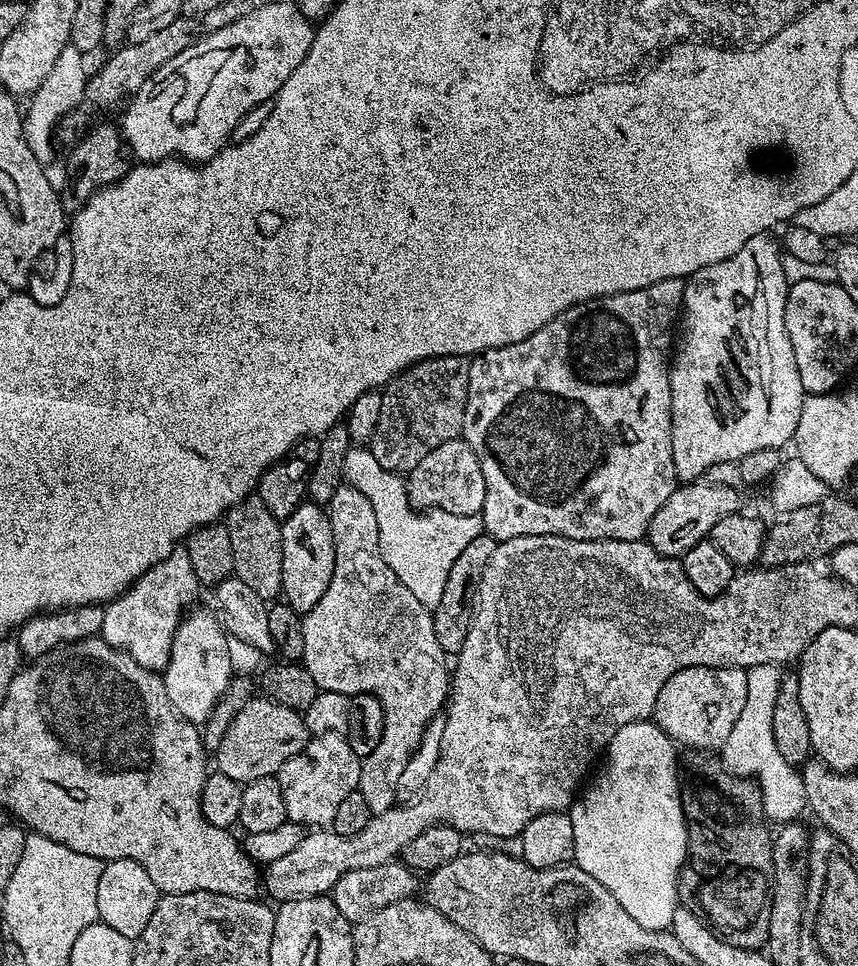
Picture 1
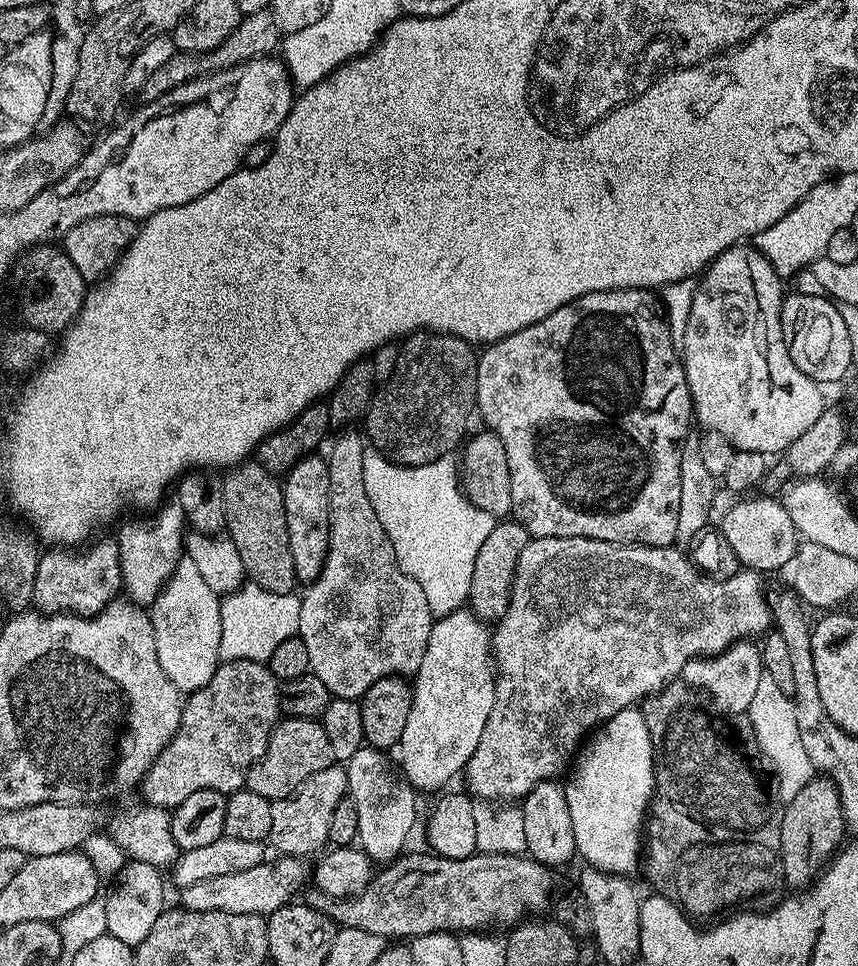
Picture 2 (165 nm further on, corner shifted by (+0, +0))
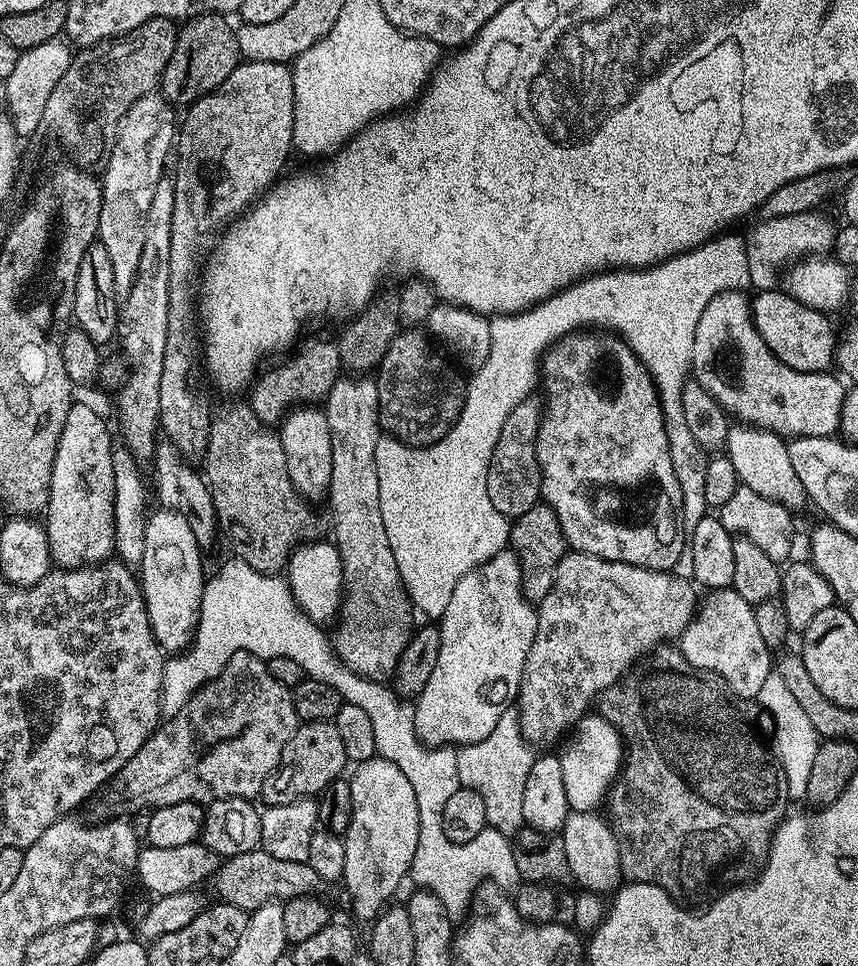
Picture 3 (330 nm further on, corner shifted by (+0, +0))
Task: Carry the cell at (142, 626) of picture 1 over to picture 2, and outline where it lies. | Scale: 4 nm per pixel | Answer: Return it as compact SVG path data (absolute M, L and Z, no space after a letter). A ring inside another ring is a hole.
M164 502L159 505L157 514L153 520L132 520L120 528L118 543L120 546L120 565L122 566L123 587L126 589L127 599L133 600L141 606L151 606L156 601L156 596L168 581L168 576L174 574L174 570L185 555L186 521L184 511L178 502Z

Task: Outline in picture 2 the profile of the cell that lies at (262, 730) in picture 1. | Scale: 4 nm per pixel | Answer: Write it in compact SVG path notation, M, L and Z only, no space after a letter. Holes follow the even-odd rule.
M284 718L272 729L262 758L249 770L246 788L273 802L285 800L294 790L298 790L298 786L302 786L302 782L306 782L306 778L310 778L310 774L318 774L318 770L329 768L333 763L330 738L326 738L326 730L319 719Z

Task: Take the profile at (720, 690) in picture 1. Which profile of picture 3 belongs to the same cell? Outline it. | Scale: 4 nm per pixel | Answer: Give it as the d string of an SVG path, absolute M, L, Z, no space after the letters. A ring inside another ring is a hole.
M718 588L699 601L696 614L678 637L680 653L690 666L713 672L723 678L735 696L759 697L766 678L774 670L774 652L762 642L754 619L755 607L730 588Z

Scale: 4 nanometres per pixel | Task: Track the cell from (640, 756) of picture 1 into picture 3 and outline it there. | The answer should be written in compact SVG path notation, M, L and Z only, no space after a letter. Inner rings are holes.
M599 714L583 716L563 737L564 749L558 752L562 762L562 783L566 786L566 802L574 812L590 812L605 803L606 797L620 775L624 763L624 741L620 732Z

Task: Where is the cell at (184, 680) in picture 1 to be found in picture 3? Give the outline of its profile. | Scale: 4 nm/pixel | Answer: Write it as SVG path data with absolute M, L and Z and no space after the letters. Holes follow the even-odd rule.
M157 507L157 512L147 517L144 522L144 549L142 562L138 566L140 593L144 596L144 605L148 611L148 621L153 637L161 649L168 654L180 654L193 642L196 624L199 622L200 603L206 581L204 564L200 558L202 547L195 540L190 523L173 508Z

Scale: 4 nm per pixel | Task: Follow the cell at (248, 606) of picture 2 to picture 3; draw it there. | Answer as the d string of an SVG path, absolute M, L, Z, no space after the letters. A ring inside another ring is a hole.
M236 557L228 559L229 561L212 577L212 575L205 581L203 594L202 594L202 602L200 603L200 610L199 610L199 622L196 624L196 632L193 636L193 642L191 645L188 646L180 655L174 654L171 655L164 664L163 670L163 682L162 682L162 690L160 691L160 712L161 717L163 719L168 719L173 717L174 714L178 714L178 710L182 708L189 701L189 698L195 693L198 689L201 688L202 685L208 684L214 678L218 676L225 668L226 662L230 660L230 658L239 655L241 652L248 652L254 657L258 657L261 660L267 662L269 660L273 660L276 657L286 657L291 658L301 666L304 675L307 679L312 679L314 681L323 682L328 686L334 688L334 690L338 691L340 699L345 704L350 704L354 706L359 706L367 715L370 717L370 722L373 724L373 731L374 731L374 744L375 750L379 757L382 757L390 762L393 762L400 768L400 771L403 772L405 777L411 783L414 793L416 795L416 805L418 806L418 814L419 814L419 832L418 832L418 844L416 844L416 852L414 853L414 858L411 862L411 870L409 872L409 877L411 880L413 879L417 884L417 887L424 889L425 891L432 892L438 898L440 902L446 908L447 916L451 918L453 922L461 921L466 915L468 911L469 902L472 900L473 893L476 892L476 889L480 887L481 884L488 881L491 884L497 885L504 892L513 891L516 887L519 887L521 884L521 878L518 874L518 866L517 862L514 859L513 854L513 843L509 837L506 837L496 829L491 827L483 828L477 837L470 839L466 843L456 843L450 841L450 838L446 837L445 830L442 828L442 812L446 808L446 803L448 799L450 799L451 795L457 792L457 790L461 787L458 778L458 771L456 765L456 750L449 745L439 745L439 746L431 746L422 743L419 739L419 736L416 733L416 726L414 722L414 714L416 713L415 705L408 701L407 699L401 698L396 695L395 689L392 689L387 683L378 680L366 679L365 676L354 674L345 664L341 663L341 661L337 658L336 653L332 651L332 645L329 642L329 639L324 636L321 628L323 628L317 621L310 619L304 612L301 611L299 604L293 598L287 581L276 574L265 573L260 571L255 571L252 566L250 566L246 562L242 562L241 559Z

